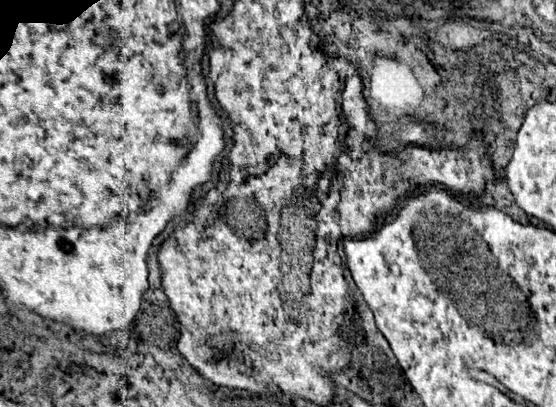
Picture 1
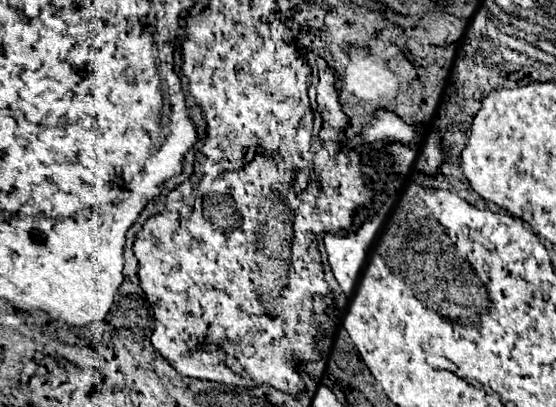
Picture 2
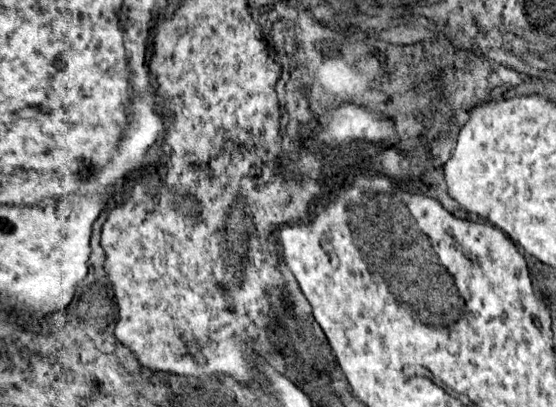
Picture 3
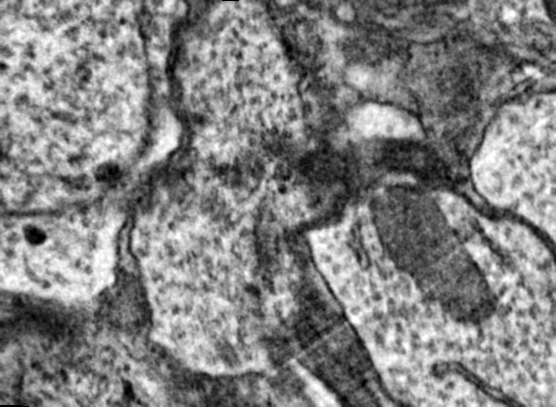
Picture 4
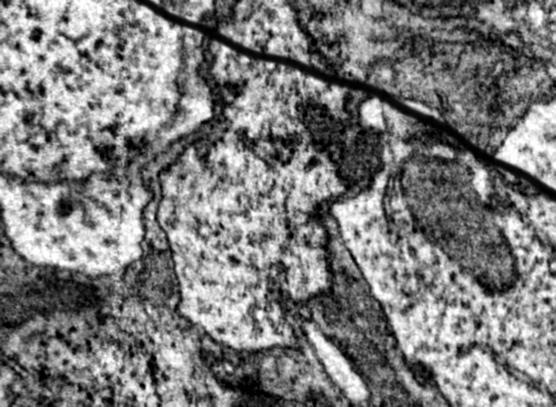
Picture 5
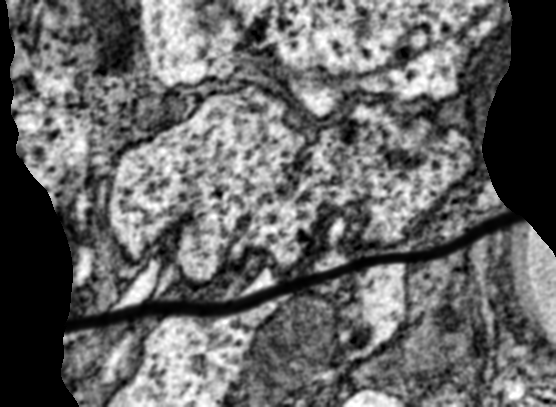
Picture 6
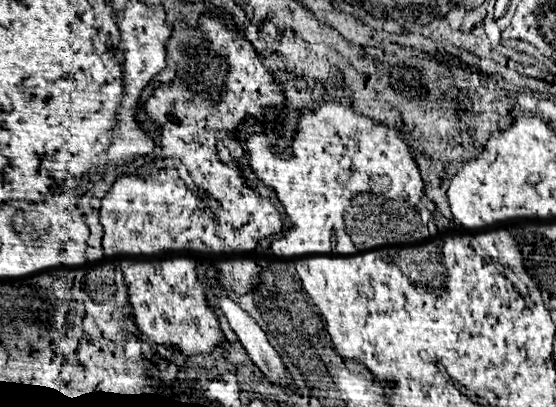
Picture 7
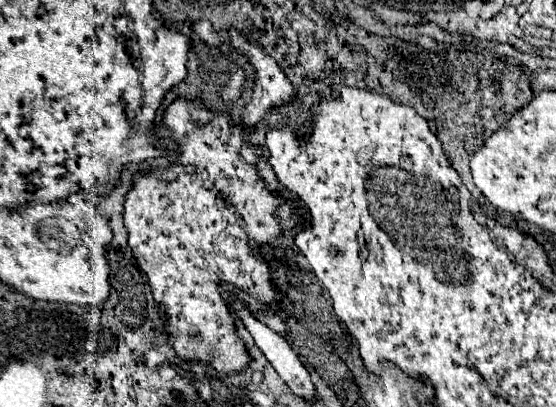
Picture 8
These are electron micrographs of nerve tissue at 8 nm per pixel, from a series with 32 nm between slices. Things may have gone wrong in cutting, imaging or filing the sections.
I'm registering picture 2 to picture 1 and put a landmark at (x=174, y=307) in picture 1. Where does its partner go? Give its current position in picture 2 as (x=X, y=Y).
(x=148, y=300)

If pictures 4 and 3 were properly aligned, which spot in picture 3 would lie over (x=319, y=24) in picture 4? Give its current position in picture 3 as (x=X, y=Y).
(x=297, y=24)

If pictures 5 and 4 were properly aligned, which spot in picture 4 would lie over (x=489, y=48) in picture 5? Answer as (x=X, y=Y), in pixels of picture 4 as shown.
(x=464, y=50)

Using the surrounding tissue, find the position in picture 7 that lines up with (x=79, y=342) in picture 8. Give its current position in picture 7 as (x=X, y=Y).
(x=47, y=315)

